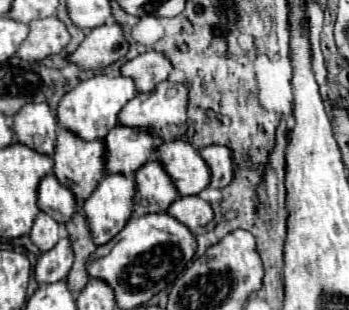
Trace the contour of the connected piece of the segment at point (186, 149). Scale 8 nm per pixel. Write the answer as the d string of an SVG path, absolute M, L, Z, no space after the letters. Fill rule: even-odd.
M163 142L155 148L155 158L163 162L163 168L171 174L171 182L175 182L175 190L179 190L181 196L199 194L209 186L209 168L189 142Z

